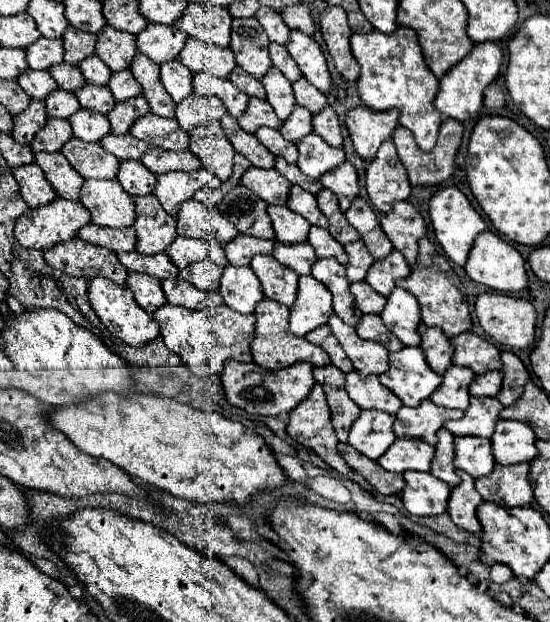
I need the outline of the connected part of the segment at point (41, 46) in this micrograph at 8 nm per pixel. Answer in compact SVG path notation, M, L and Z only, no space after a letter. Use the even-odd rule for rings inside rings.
M40 37L26 49L26 59L30 69L50 69L52 65L58 65L62 57L64 57L62 39Z

